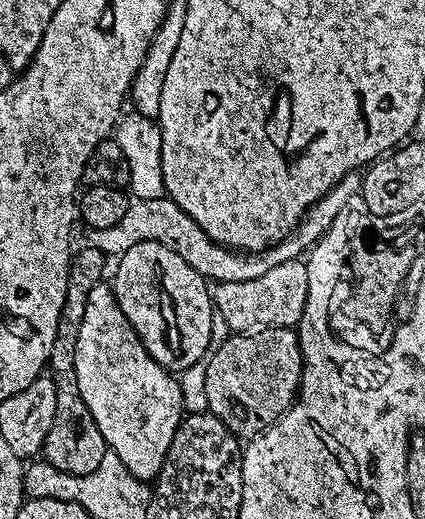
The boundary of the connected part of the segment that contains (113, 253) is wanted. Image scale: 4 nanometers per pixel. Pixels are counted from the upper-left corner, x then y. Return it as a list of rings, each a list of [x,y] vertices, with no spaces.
[[[162,196],[154,197],[148,201],[135,201],[131,206],[129,215],[116,223],[114,227],[99,229],[90,221],[80,220],[73,229],[73,237],[80,241],[83,249],[92,249],[109,259],[121,259],[141,247],[160,245],[165,251],[173,251],[181,263],[197,277],[203,278],[208,283],[214,283],[223,273],[225,258],[193,229],[187,220],[172,207]]]

